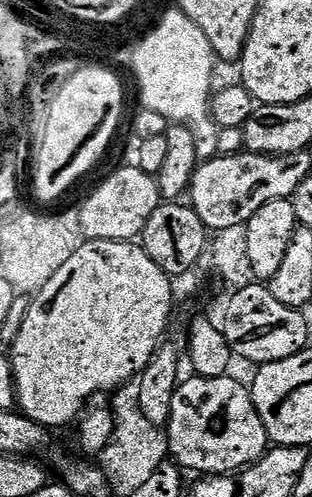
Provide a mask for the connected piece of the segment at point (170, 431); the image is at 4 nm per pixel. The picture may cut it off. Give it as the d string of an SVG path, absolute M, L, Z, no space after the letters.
M197 375L181 380L174 391L170 419L166 426L169 454L184 471L193 469L196 475L235 475L253 465L270 448L268 432L252 402L252 390L235 381L232 375L204 378Z

